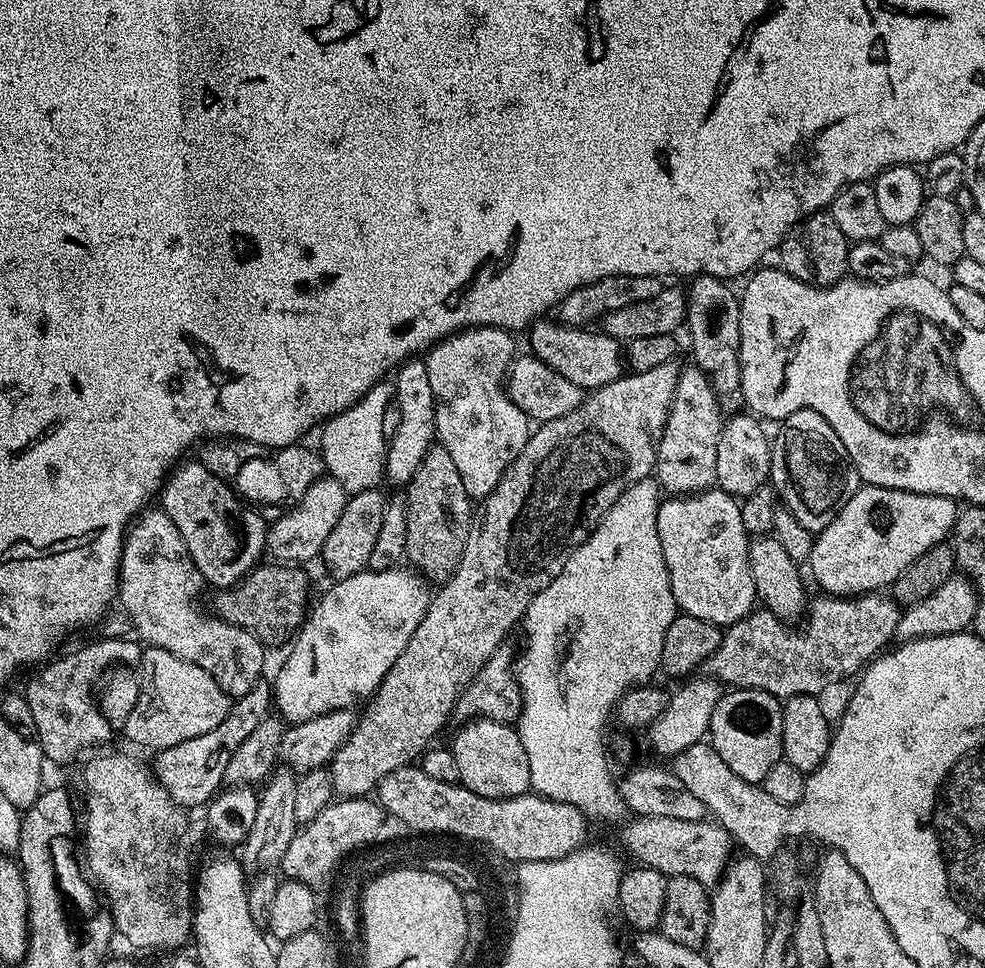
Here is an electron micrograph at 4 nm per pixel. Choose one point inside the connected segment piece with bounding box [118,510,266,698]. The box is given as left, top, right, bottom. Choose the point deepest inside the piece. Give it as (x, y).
(159, 585)

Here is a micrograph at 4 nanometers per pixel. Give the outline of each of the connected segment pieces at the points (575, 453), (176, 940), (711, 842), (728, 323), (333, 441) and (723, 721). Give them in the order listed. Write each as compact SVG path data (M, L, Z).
M675 359L662 362L662 366L654 366L654 370L646 370L645 372L632 372L619 376L614 382L610 382L606 386L589 391L584 397L583 403L579 404L570 414L566 414L562 418L554 418L553 420L545 420L539 425L540 428L529 435L528 441L524 449L518 454L518 458L514 458L514 462L504 471L504 477L498 482L498 486L491 492L489 496L483 497L481 506L478 508L478 515L475 517L472 529L468 531L468 541L464 547L464 553L460 559L460 565L456 571L452 573L450 579L443 581L439 585L440 588L435 589L434 595L429 599L428 609L424 611L422 622L418 626L418 630L414 630L414 634L410 638L410 642L406 642L406 650L402 650L402 654L398 654L398 662L394 662L392 669L386 674L386 678L381 682L380 687L376 689L371 697L368 709L356 721L356 729L350 734L348 741L344 743L335 756L330 761L330 771L332 774L332 790L333 793L339 794L344 798L363 798L375 789L382 778L386 778L386 774L390 774L399 768L409 767L413 762L419 761L423 757L426 749L433 743L432 740L444 728L444 723L456 712L456 701L460 699L460 693L464 687L473 680L478 674L478 670L482 670L482 666L491 658L494 653L500 651L504 640L512 632L512 627L519 625L524 619L524 615L528 612L530 602L534 602L534 598L538 594L542 594L542 590L546 590L546 586L550 586L550 582L554 582L558 578L558 574L562 574L562 566L566 566L566 562L570 558L570 554L582 542L588 540L588 535L596 529L602 522L602 518L610 510L610 506L614 506L614 502L618 502L620 495L629 488L631 484L636 484L639 480L649 479L653 475L656 467L656 444L654 443L654 432L648 429L648 420L653 416L665 415L672 405L672 399L675 398L675 391L678 390L678 380L682 371L681 365L676 365Z
M108 752L105 756L96 756L84 768L84 818L82 814L82 832L84 828L84 852L88 855L86 868L91 879L98 885L99 891L108 895L107 907L117 933L120 932L136 948L178 947L189 943L194 932L194 872L192 876L192 832L188 829L189 813L170 798L170 794L155 778L153 769L140 760L127 756L124 752Z
M636 816L624 828L624 844L637 865L658 870L664 876L685 876L715 886L733 859L734 841L726 829L707 819L678 822L678 818Z
M697 276L686 288L686 330L692 339L692 356L695 367L712 378L714 394L721 409L728 414L741 411L744 404L742 370L740 369L740 296L727 279L719 276Z
M380 381L354 406L325 421L321 429L323 432L318 446L325 469L349 495L377 487L385 477L388 438L382 434L382 421L386 410L392 406L395 395L393 381Z
M737 688L721 695L718 706L714 706L708 736L712 749L738 774L738 778L746 778L746 782L760 784L766 774L770 774L770 766L774 766L783 757L782 746L782 714L781 701L768 692L757 688Z

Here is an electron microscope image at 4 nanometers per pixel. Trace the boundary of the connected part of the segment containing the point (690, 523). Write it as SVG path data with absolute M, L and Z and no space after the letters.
M713 486L695 494L676 494L665 499L658 510L658 542L662 542L662 558L666 558L670 586L674 590L677 609L683 615L727 626L753 611L757 599L748 561L750 534L742 522L740 500L737 497Z

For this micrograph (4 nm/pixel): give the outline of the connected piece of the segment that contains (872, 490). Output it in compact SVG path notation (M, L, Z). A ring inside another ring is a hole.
M873 484L862 486L842 506L842 510L820 532L815 533L812 541L812 553L808 555L807 567L812 567L812 576L820 587L821 593L829 596L862 596L866 592L878 592L887 589L926 550L949 539L958 515L957 501L950 496L931 496L907 492L897 488L879 488Z

